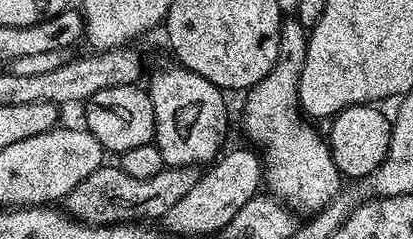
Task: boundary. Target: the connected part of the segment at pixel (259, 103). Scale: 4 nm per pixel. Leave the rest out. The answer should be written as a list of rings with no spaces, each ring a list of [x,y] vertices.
[[[294,17],[285,18],[280,24],[276,63],[262,81],[250,88],[246,95],[248,100],[244,103],[244,131],[249,139],[247,142],[262,152],[263,186],[272,198],[280,200],[289,211],[300,217],[311,217],[321,211],[340,193],[342,186],[342,176],[334,165],[327,138],[312,128],[315,126],[305,118],[300,109],[298,85],[302,65],[306,65],[307,48],[306,28]]]

